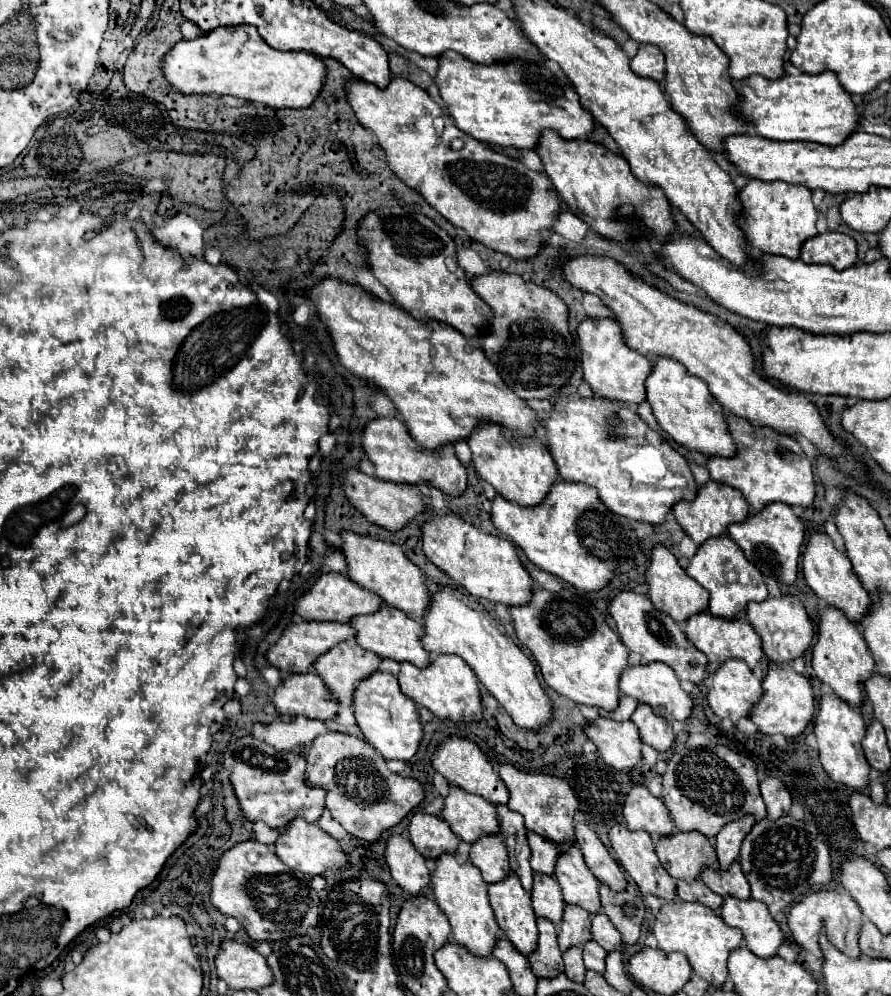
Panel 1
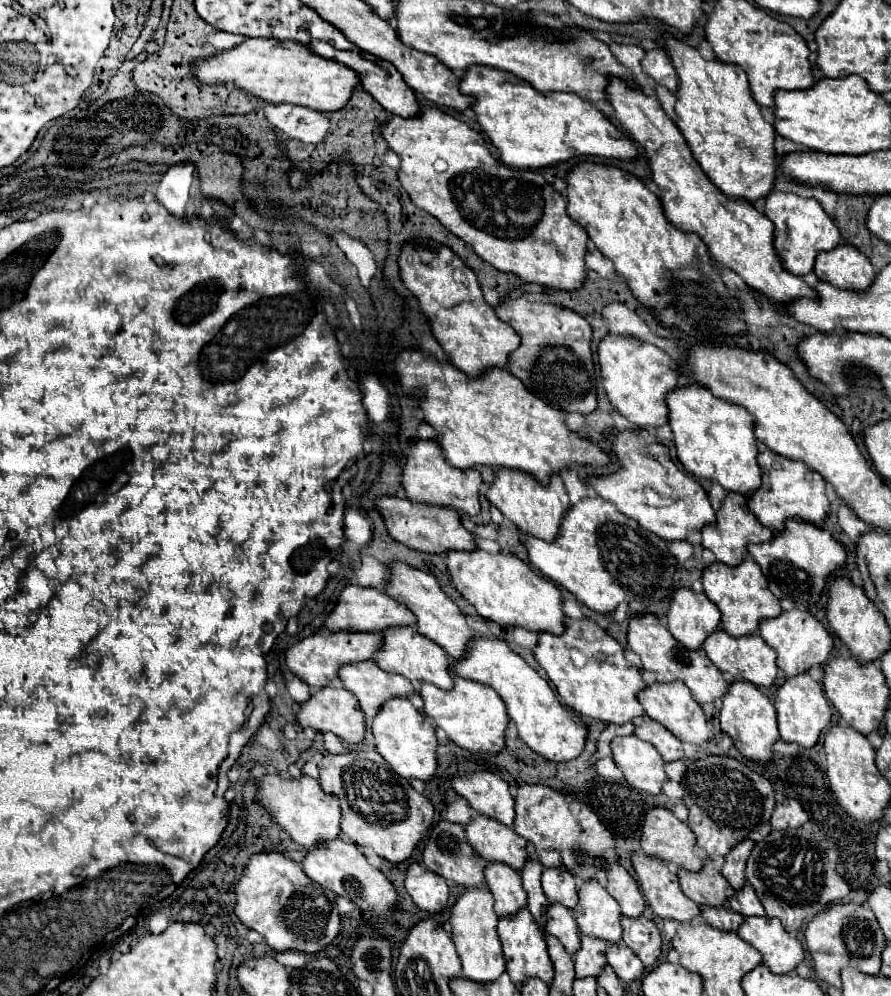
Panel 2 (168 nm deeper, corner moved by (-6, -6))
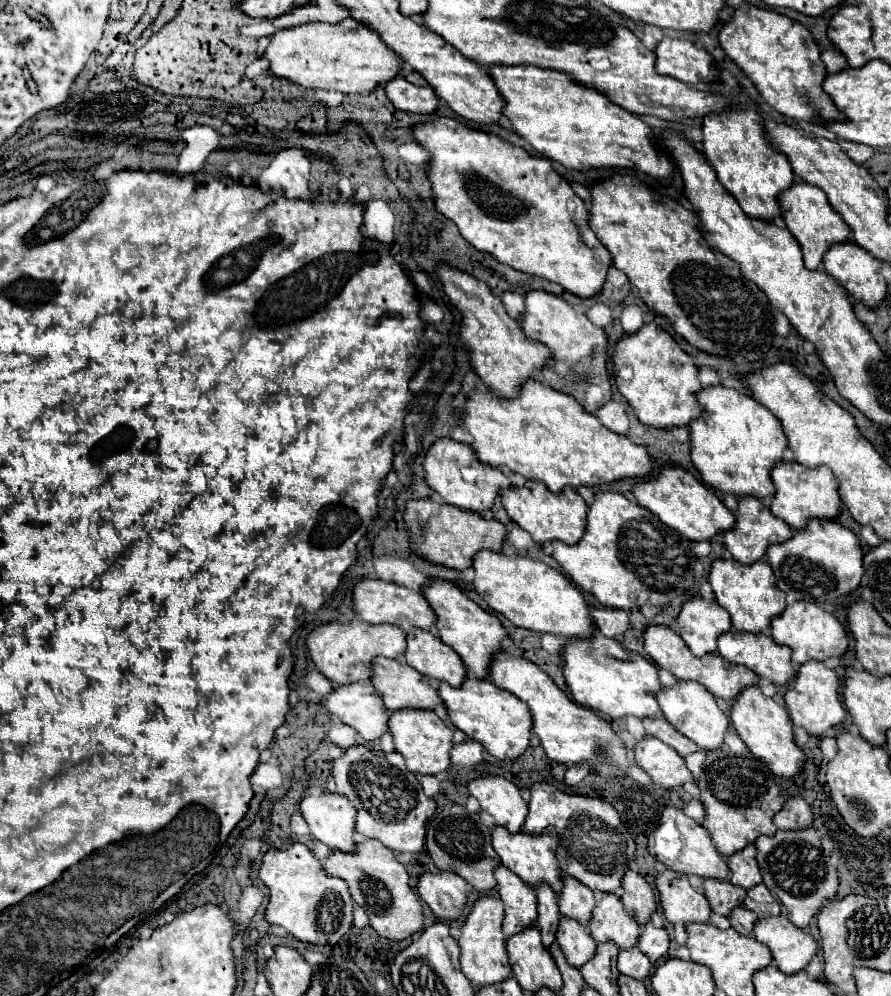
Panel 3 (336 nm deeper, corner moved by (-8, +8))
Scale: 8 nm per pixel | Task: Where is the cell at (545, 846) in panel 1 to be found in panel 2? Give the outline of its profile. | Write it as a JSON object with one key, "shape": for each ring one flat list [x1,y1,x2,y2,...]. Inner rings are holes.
{"shape":[[545,870,543,872,543,890,551,904,561,904,569,910,577,908,577,884,567,870]]}

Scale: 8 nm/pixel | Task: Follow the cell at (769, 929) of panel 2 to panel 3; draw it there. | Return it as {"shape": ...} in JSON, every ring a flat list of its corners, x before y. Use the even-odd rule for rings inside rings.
{"shape":[[783,914,757,920,753,936,771,950,775,966,785,974,803,970,817,952,813,936,791,924]]}

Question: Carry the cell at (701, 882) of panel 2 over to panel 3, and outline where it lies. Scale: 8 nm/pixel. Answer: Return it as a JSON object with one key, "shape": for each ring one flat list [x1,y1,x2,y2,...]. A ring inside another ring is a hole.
{"shape":[[701,880,701,882,705,898,711,904,711,910,721,916,729,916,729,912,735,906,741,906,745,898,745,890,729,884,727,880]]}

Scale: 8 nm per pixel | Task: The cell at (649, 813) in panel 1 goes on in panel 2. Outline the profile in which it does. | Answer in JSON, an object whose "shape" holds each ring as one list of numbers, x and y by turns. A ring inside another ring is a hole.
{"shape":[[653,808,647,812,641,848,647,856,691,872,699,872,703,866,703,858,697,854,695,834,667,808]]}

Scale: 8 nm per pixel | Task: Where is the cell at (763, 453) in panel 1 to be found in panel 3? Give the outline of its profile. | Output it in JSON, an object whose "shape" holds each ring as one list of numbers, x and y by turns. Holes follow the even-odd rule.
{"shape":[[781,460,771,470,771,478,775,484,775,494,769,510,773,516,785,520,791,528,803,528,809,518,835,518,839,514,841,498,837,492,837,480,833,480,829,468,805,468,799,462]]}

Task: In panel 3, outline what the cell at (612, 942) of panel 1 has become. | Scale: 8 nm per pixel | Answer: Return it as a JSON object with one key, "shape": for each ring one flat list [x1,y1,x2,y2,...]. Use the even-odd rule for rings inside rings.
{"shape":[[631,948,631,950,619,950,617,954,617,968,621,974,627,974,635,980,645,980,651,972,651,962,649,958,645,958,639,948]]}

